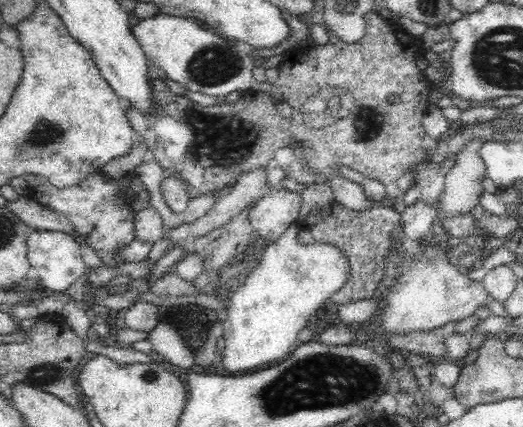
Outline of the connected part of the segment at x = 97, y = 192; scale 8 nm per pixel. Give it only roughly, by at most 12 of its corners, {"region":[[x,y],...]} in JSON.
{"region":[[90,173],[60,190],[25,175],[43,207],[66,216],[104,265],[135,239],[136,212],[123,193],[132,177],[111,182]]}

